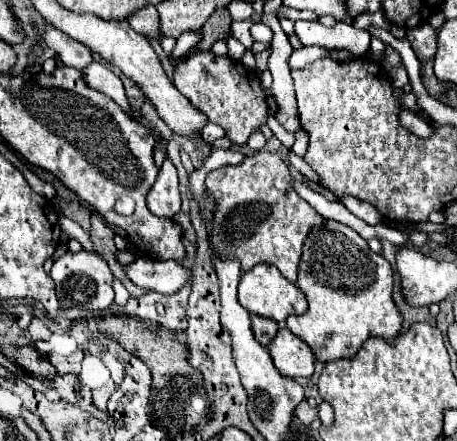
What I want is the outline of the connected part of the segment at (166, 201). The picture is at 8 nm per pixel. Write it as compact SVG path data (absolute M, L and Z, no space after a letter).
M165 156L159 176L147 194L147 208L159 218L173 218L181 208L177 170L169 156Z

